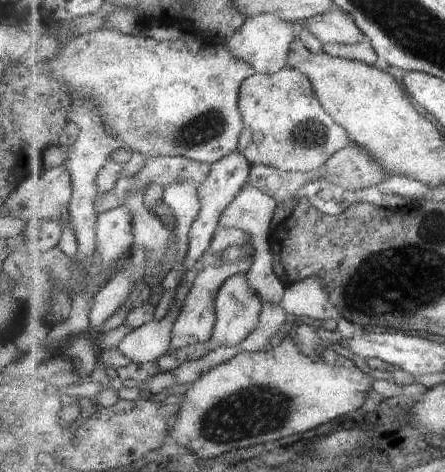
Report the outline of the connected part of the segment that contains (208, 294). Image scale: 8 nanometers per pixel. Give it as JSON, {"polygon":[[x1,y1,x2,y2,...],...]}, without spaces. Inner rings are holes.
{"polygon":[[252,240,243,247,247,248,247,254,239,261,228,263,222,268,206,267,195,275,193,286,186,296,186,302,182,306,182,311,177,316,171,334,172,346,181,349,196,343,205,343,213,337,213,328,217,323,217,313,215,312,215,298,218,296,222,285,235,274,247,273,251,270,254,260,254,250]]}

